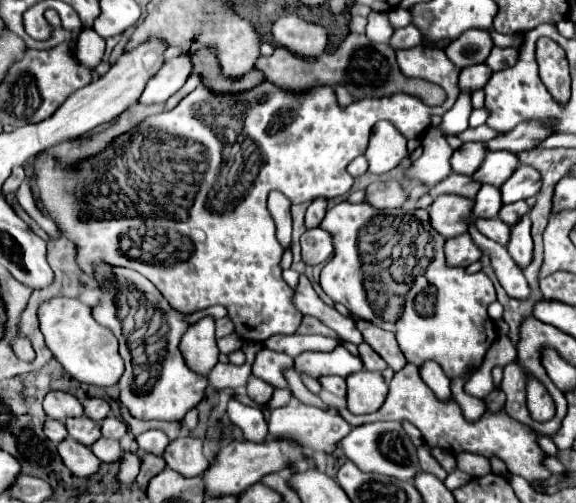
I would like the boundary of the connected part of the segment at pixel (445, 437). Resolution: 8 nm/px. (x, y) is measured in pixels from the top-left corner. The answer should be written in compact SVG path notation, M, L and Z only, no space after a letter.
M407 363L401 371L395 373L395 377L389 383L389 393L387 399L383 403L383 407L371 415L351 415L347 413L345 407L339 407L341 417L355 425L363 425L363 423L371 423L371 421L401 421L407 419L411 421L423 435L425 443L431 447L441 447L451 451L453 455L457 455L459 451L471 451L483 457L501 457L507 465L507 469L515 475L525 477L529 483L537 483L537 481L547 481L551 477L551 473L541 465L541 459L545 457L545 453L541 451L541 447L537 445L535 437L537 433L531 431L529 427L525 427L523 423L511 419L505 415L505 411L493 415L489 411L485 411L485 415L477 421L477 423L467 423L463 419L463 413L459 409L459 405L455 403L455 399L451 399L449 403L443 403L435 397L435 393L427 387L427 383L421 379L419 367Z

